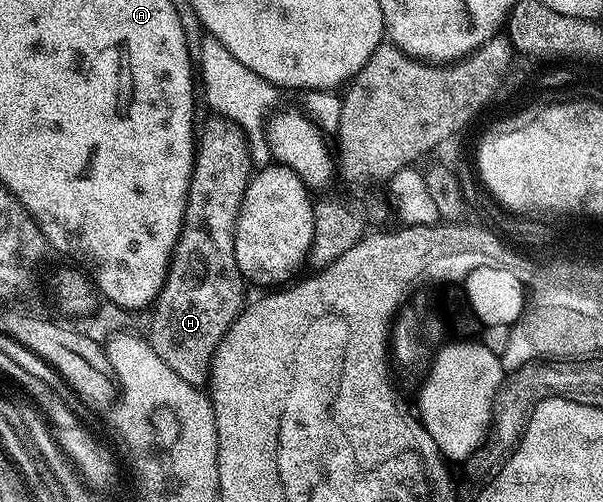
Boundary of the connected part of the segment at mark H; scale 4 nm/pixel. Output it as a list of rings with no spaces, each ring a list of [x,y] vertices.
[[[210,116],[202,119],[201,129],[195,144],[195,167],[191,173],[191,183],[187,193],[187,207],[183,217],[183,231],[179,234],[179,245],[173,255],[173,265],[168,273],[163,291],[153,303],[151,314],[151,335],[149,341],[153,352],[189,384],[203,388],[211,376],[211,361],[217,344],[242,312],[245,305],[243,286],[245,279],[237,264],[235,255],[235,229],[237,216],[241,212],[241,200],[245,188],[251,182],[251,146],[247,143],[248,131],[233,118]]]

